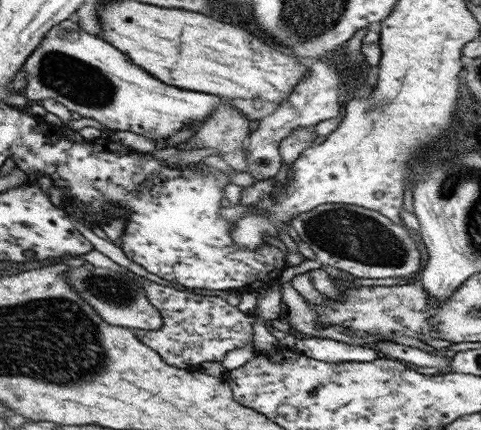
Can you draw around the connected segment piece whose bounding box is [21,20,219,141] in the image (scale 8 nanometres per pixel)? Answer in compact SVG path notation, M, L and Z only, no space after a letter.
M68 20L55 24L45 33L44 39L22 64L22 69L26 72L25 89L21 92L25 98L35 102L43 98L52 98L70 112L77 112L80 118L93 118L105 129L133 132L152 141L159 138L167 139L184 126L199 127L219 105L217 96L163 84L133 64L132 60L107 44L107 41L83 32L77 24Z

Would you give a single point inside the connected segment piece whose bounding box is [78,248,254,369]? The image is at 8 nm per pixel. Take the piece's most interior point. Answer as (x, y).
(196, 328)

